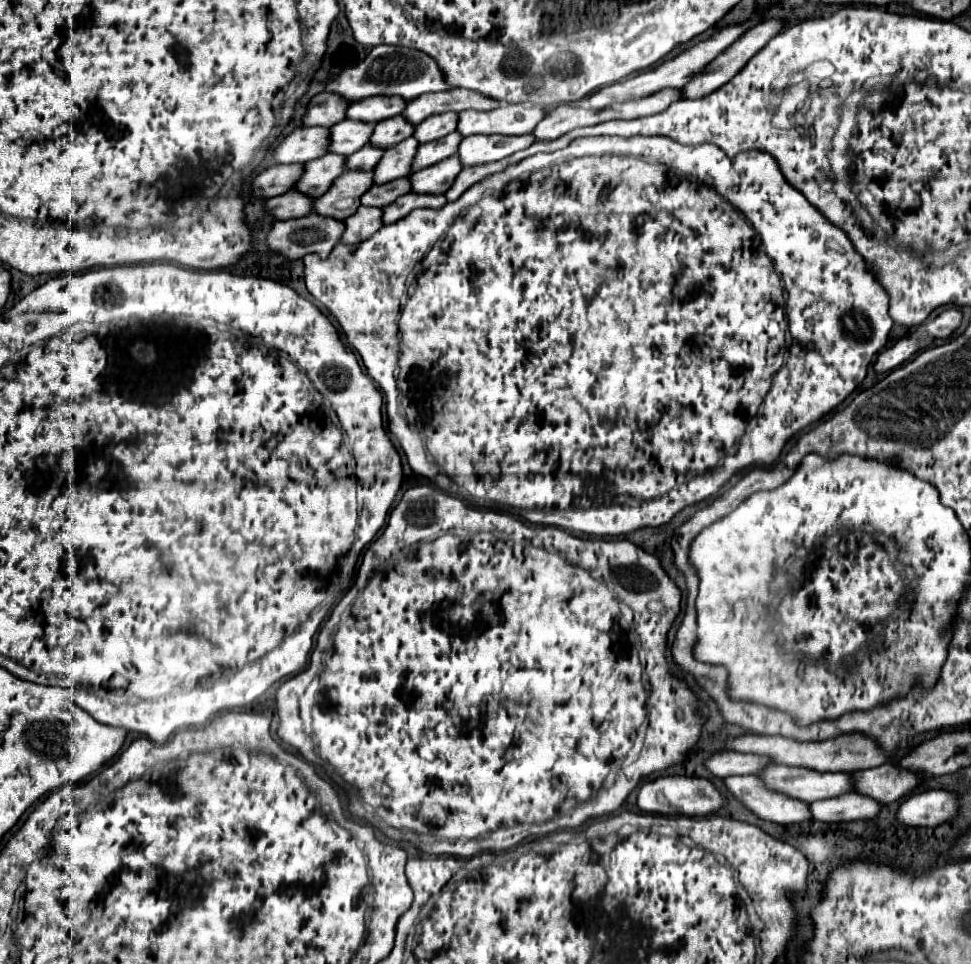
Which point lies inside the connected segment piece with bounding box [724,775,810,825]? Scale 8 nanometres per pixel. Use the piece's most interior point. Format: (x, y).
(750, 791)

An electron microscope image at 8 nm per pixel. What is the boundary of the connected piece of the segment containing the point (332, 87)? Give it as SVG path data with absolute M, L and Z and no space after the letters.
M378 45L368 53L368 57L362 63L350 67L350 69L344 69L338 77L328 81L324 91L338 93L348 103L356 103L360 99L374 97L374 95L388 95L388 97L398 95L408 101L422 93L446 91L446 89L450 89L450 87L446 87L446 83L442 83L442 73L438 71L438 65L434 63L434 59L430 59L428 55L414 51L414 49L406 49L406 47Z

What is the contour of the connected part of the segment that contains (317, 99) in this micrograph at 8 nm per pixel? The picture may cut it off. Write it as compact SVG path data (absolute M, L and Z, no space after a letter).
M314 95L308 103L306 109L306 117L302 119L302 127L332 127L334 123L344 119L348 103L342 103L342 99L338 99L338 95Z

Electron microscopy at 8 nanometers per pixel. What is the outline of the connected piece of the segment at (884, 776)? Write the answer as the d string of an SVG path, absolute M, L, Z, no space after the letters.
M884 763L874 769L864 769L852 773L854 785L852 791L872 797L878 803L892 803L908 795L918 783L920 777L908 771L898 771L896 765Z

